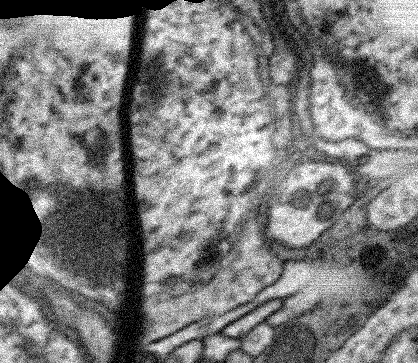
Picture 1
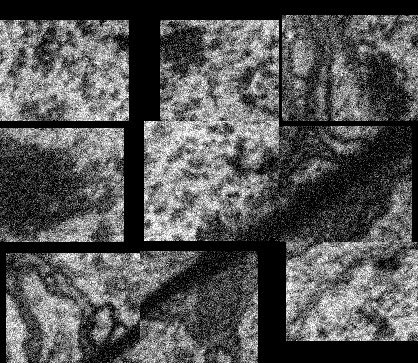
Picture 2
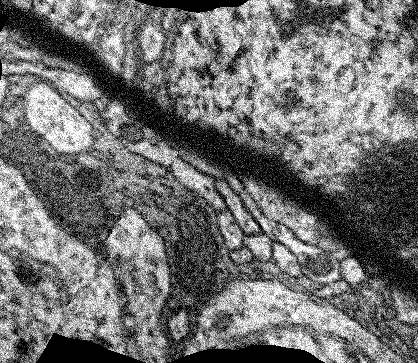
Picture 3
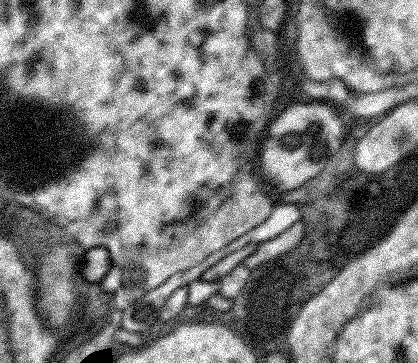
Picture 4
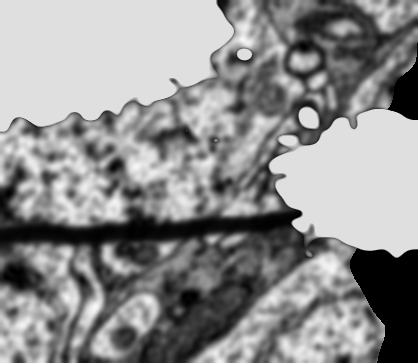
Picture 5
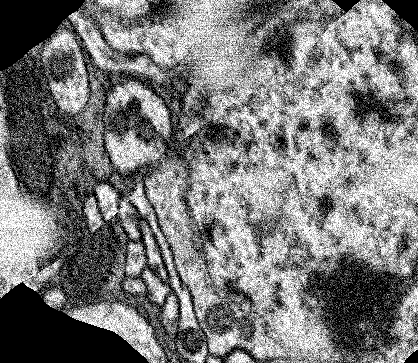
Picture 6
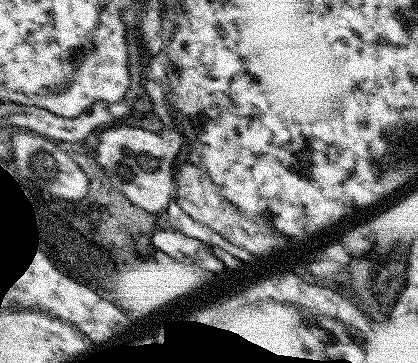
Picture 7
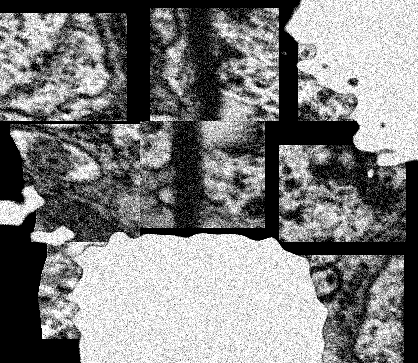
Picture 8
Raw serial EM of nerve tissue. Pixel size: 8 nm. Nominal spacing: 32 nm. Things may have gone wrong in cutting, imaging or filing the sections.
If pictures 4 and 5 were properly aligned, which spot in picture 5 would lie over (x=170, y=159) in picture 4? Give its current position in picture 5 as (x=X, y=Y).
(x=176, y=156)

